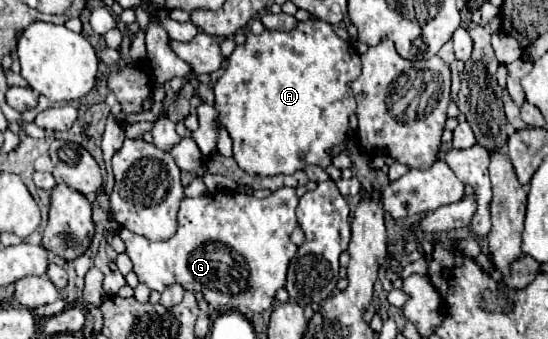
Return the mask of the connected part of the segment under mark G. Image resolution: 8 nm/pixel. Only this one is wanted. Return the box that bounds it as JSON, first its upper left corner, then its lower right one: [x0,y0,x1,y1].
[119,188,299,314]

